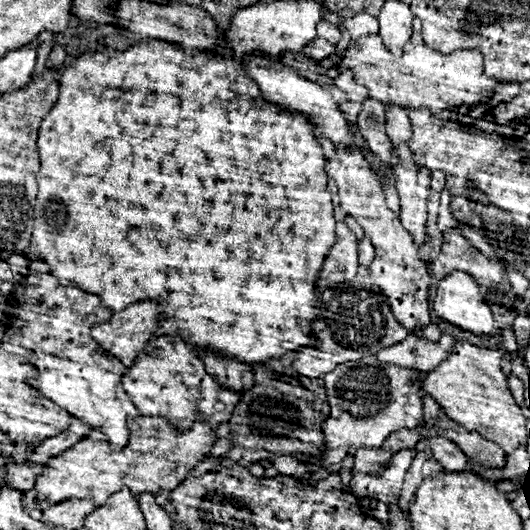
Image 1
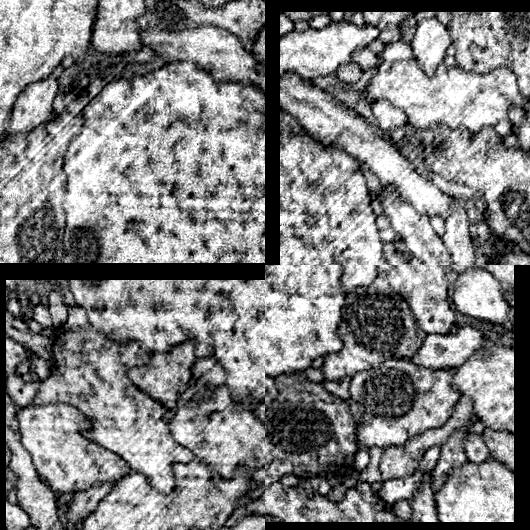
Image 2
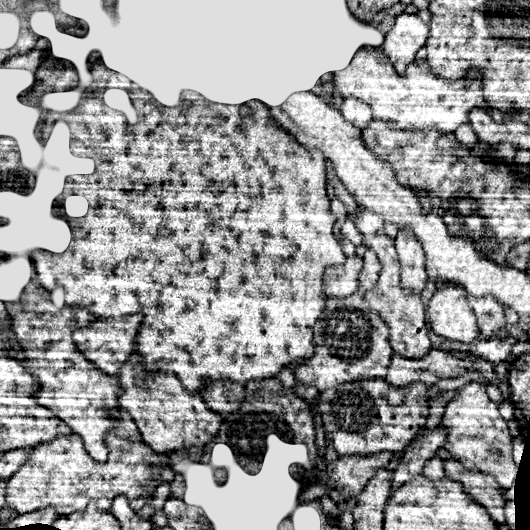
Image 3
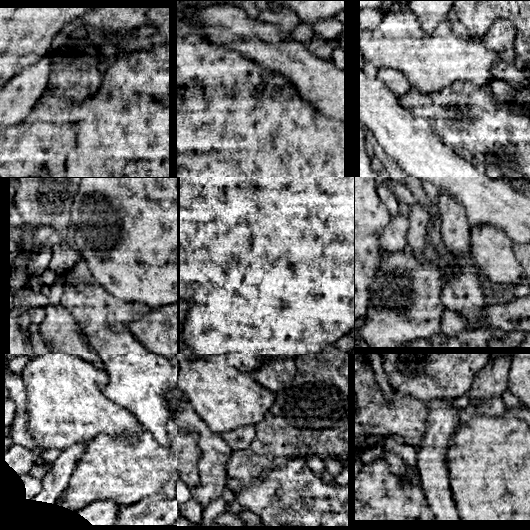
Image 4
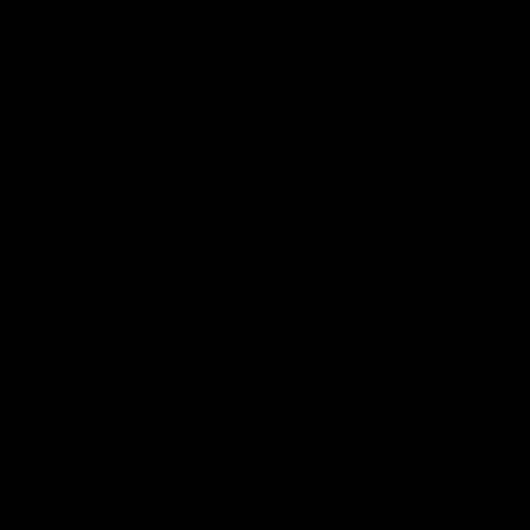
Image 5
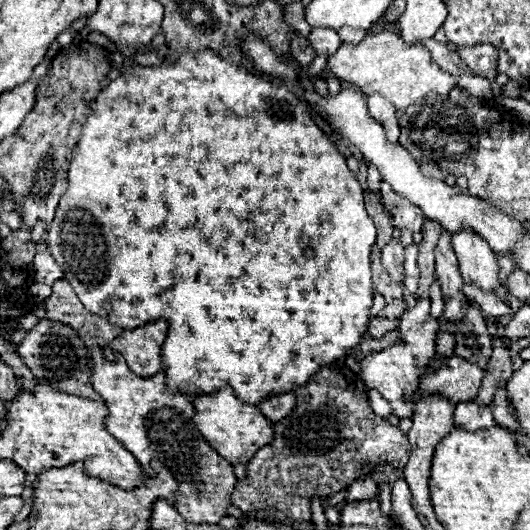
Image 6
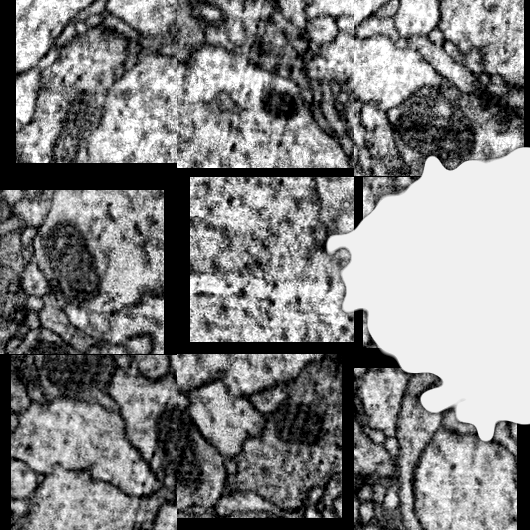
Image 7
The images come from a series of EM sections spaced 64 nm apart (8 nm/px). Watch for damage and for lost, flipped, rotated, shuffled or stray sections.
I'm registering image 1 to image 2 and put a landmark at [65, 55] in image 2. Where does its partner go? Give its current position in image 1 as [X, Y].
[46, 26]

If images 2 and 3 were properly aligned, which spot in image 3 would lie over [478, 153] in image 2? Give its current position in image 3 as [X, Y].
[438, 156]

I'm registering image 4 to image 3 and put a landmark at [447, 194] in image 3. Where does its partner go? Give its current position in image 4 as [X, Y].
[487, 149]

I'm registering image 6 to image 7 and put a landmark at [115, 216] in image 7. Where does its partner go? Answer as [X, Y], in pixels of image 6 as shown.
[128, 203]

